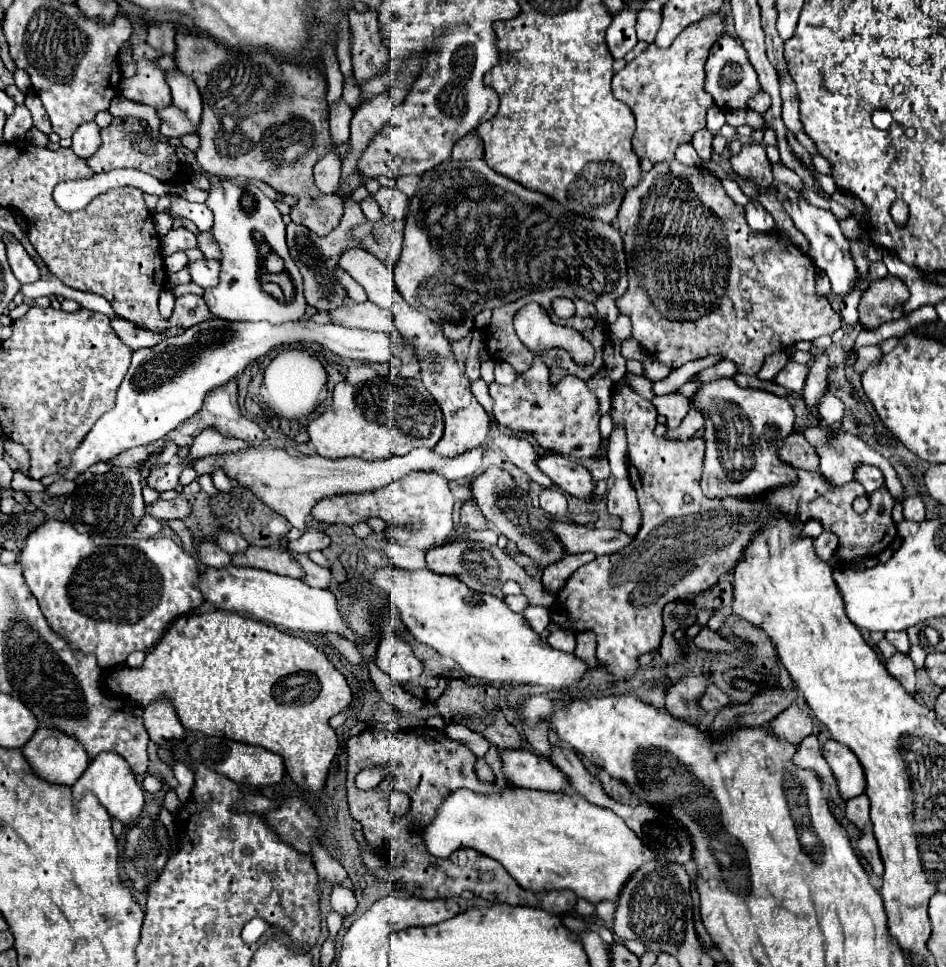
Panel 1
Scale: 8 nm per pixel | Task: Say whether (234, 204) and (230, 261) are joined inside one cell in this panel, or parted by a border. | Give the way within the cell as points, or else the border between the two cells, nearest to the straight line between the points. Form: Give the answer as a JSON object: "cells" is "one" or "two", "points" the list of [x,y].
{"cells":"one","points":[[229,225]]}

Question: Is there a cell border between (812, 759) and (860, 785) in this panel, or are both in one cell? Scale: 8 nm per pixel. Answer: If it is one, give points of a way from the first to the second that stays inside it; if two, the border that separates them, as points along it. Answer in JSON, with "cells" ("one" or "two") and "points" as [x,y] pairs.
{"cells":"two","points":[[822,747],[822,755],[828,762],[834,774],[834,779],[836,779],[838,795],[846,801]]}

